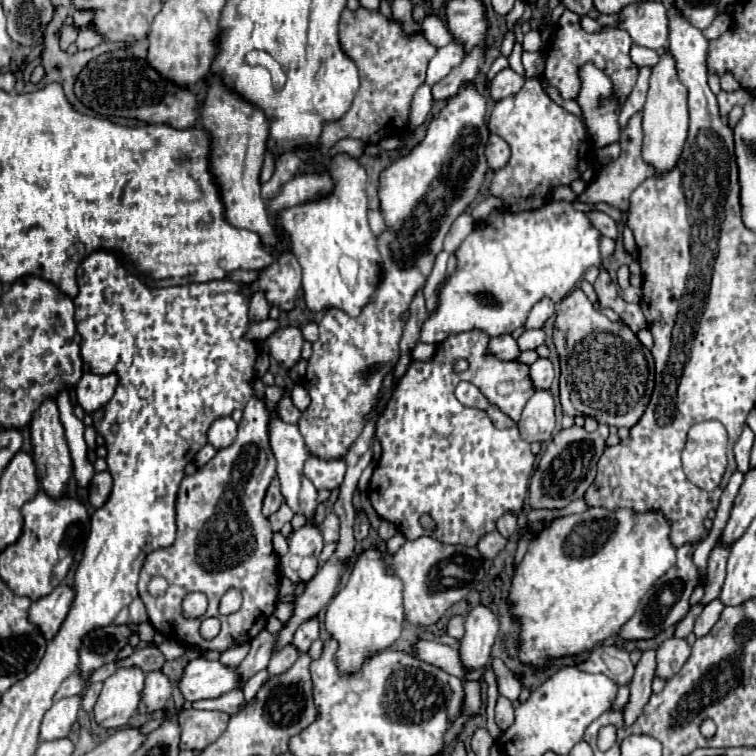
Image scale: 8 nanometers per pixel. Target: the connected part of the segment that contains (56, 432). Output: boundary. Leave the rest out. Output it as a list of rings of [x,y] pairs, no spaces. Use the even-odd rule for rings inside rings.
[[[46,398],[40,408],[34,412],[32,422],[30,422],[30,430],[32,430],[32,452],[34,452],[34,464],[36,464],[36,474],[40,480],[40,486],[46,490],[46,494],[50,494],[52,498],[58,498],[58,494],[64,494],[66,482],[72,474],[72,458],[70,458],[70,450],[64,438],[64,428],[58,416],[58,406],[54,398]]]

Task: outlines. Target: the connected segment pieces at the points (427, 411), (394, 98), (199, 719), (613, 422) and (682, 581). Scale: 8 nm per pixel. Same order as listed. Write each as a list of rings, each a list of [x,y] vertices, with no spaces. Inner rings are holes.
[[[468,330],[460,334],[448,334],[436,352],[426,362],[410,362],[402,378],[394,382],[390,400],[384,412],[376,420],[376,440],[382,444],[380,462],[372,474],[368,498],[380,518],[392,522],[408,540],[420,536],[432,536],[440,542],[454,542],[462,546],[476,546],[484,534],[496,530],[496,522],[506,512],[520,514],[528,494],[528,484],[534,470],[536,456],[530,452],[530,444],[520,438],[518,428],[498,430],[490,418],[478,408],[466,408],[454,396],[458,382],[472,382],[492,404],[496,404],[512,420],[520,420],[528,398],[534,394],[530,380],[530,368],[518,360],[500,360],[488,350],[490,336],[484,330]],[[458,358],[468,360],[468,370],[456,374],[452,370]],[[420,514],[430,514],[436,522],[436,530],[420,526]]]
[[[362,6],[358,10],[344,8],[340,18],[340,46],[354,64],[360,64],[360,90],[356,92],[352,108],[340,120],[324,124],[318,140],[320,150],[328,152],[342,138],[356,138],[364,146],[370,146],[382,138],[406,132],[412,96],[426,80],[426,66],[436,54],[436,46],[420,32],[406,34],[398,20],[386,18],[380,10]]]
[[[182,708],[178,714],[180,724],[180,750],[204,750],[214,742],[228,724],[224,712],[202,712],[194,708]]]
[[[578,288],[560,302],[554,342],[560,352],[562,412],[569,416],[592,416],[600,424],[616,428],[632,428],[642,418],[654,390],[654,358],[626,324],[612,322],[596,312]],[[582,338],[586,338],[590,346],[578,346]],[[594,342],[598,342],[598,346],[594,346]],[[574,386],[598,386],[598,394],[594,394],[594,398],[582,398],[582,394],[574,394]]]
[[[680,554],[678,562],[646,592],[646,596],[642,598],[636,614],[622,626],[620,636],[626,638],[626,640],[646,640],[646,638],[654,638],[662,630],[678,624],[688,614],[690,594],[700,584],[706,586],[706,578],[698,578],[698,568],[692,562],[692,556],[690,554],[686,554],[686,556]]]

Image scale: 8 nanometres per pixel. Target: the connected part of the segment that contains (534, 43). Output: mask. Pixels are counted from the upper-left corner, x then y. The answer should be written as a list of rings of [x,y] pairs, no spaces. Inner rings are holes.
[[[530,30],[528,34],[524,34],[524,40],[522,40],[522,48],[526,52],[538,52],[542,46],[542,40],[540,40],[540,32],[538,30]]]

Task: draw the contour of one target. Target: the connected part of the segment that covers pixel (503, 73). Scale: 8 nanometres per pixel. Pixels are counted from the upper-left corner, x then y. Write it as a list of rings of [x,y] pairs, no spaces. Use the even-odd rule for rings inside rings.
[[[504,68],[490,82],[490,96],[494,102],[500,102],[508,96],[514,96],[524,86],[524,78],[518,76],[512,68]]]

